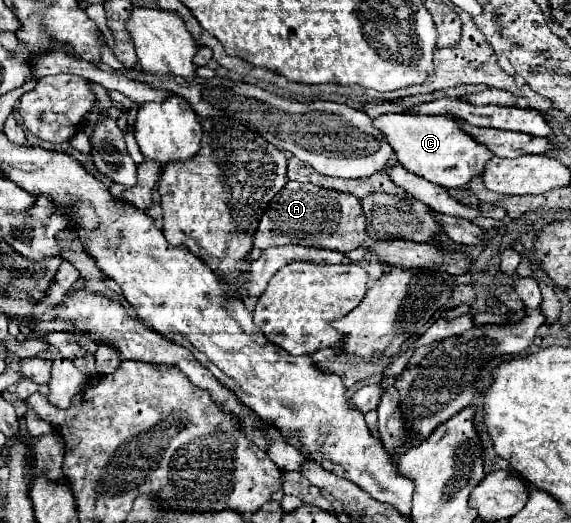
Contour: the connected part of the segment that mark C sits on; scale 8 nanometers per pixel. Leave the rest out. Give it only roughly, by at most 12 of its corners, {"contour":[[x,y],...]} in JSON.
{"contour":[[447,114],[373,120],[405,170],[443,188],[495,156]]}

